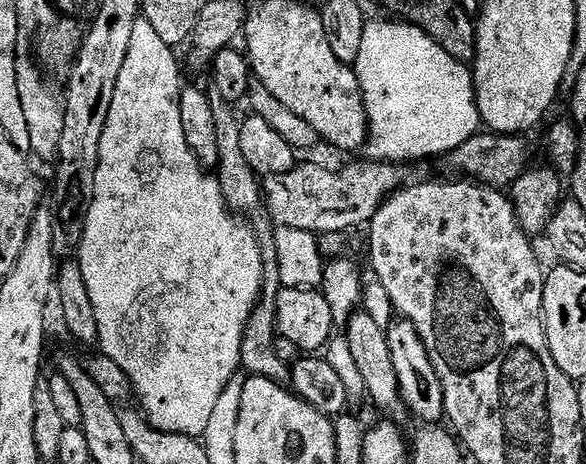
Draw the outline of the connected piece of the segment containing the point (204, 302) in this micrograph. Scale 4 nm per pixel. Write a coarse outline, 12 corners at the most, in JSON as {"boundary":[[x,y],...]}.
{"boundary":[[133,24],[77,261],[146,420],[241,370],[257,236]]}

